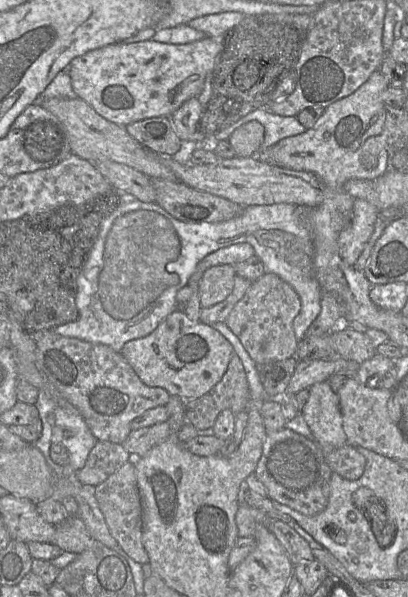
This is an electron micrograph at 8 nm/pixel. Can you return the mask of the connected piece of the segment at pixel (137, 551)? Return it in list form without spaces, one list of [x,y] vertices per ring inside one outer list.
[[[130,460],[94,487],[94,495],[111,535],[136,562],[147,565],[149,556],[142,544],[142,502],[138,490],[134,461]]]

